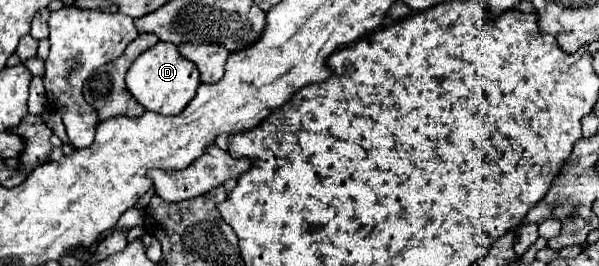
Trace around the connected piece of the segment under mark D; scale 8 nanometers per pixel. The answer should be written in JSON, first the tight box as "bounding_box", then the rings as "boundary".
{"bounding_box":[126,42,200,114],"boundary":[[[158,42],[144,50],[126,72],[126,86],[130,94],[146,106],[146,110],[158,114],[180,114],[186,104],[196,96],[200,84],[200,72],[192,62],[188,62],[172,42]]]}

